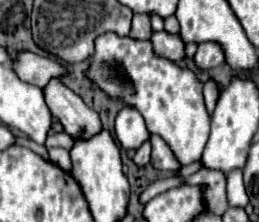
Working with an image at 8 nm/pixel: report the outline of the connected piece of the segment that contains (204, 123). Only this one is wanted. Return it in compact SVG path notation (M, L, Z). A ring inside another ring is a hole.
M104 33L96 39L96 53L90 57L86 77L96 89L136 107L142 113L148 131L160 135L170 145L180 167L200 161L210 133L210 117L204 107L202 83L196 79L194 71L156 57L150 41Z

